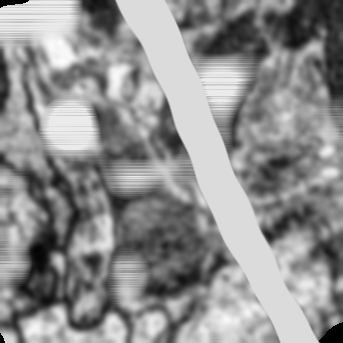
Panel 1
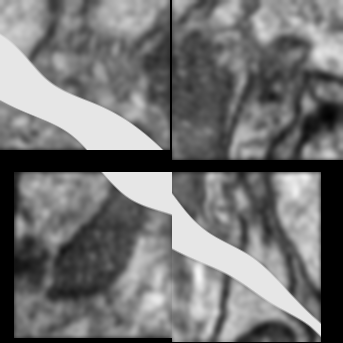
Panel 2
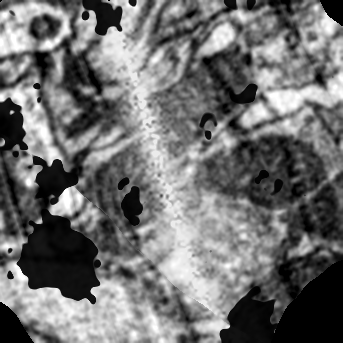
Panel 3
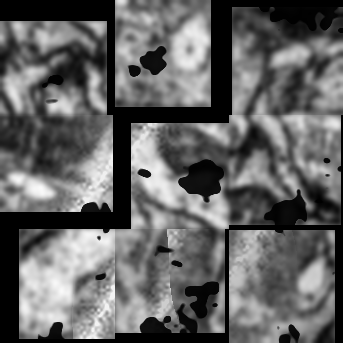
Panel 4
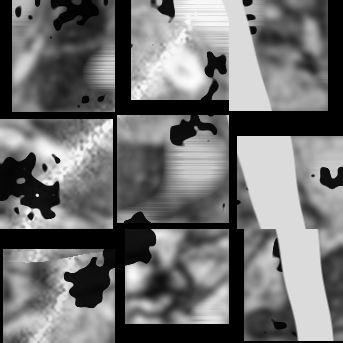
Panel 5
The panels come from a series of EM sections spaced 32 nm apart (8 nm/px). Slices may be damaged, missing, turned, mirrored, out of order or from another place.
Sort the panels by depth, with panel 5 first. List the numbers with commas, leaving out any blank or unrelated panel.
5, 4, 3, 2, 1

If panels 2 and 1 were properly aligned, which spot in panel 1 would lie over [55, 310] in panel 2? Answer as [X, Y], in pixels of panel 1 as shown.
[239, 5]

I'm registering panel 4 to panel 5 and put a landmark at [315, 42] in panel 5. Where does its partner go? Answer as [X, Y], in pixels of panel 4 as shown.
[295, 55]

